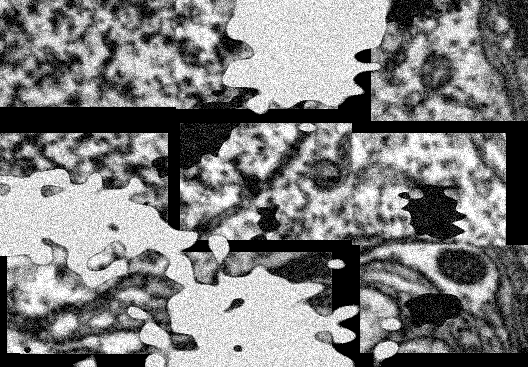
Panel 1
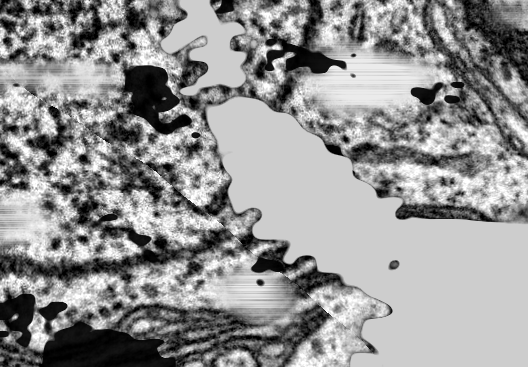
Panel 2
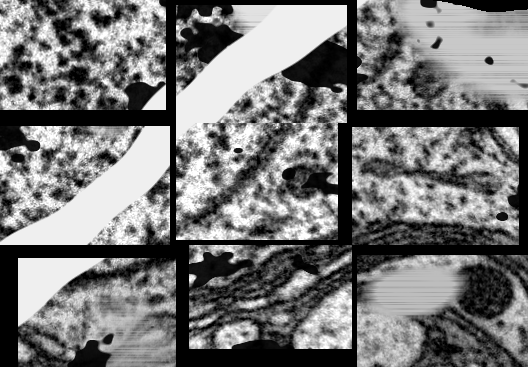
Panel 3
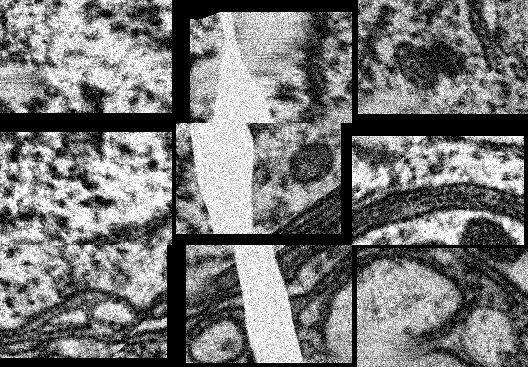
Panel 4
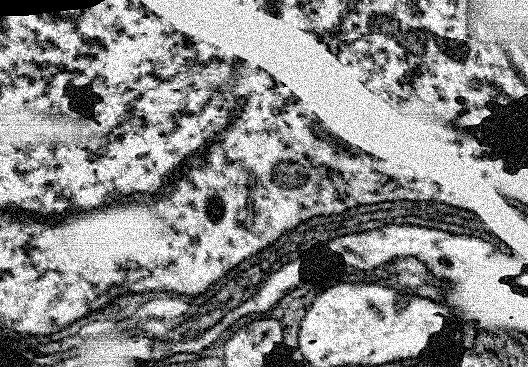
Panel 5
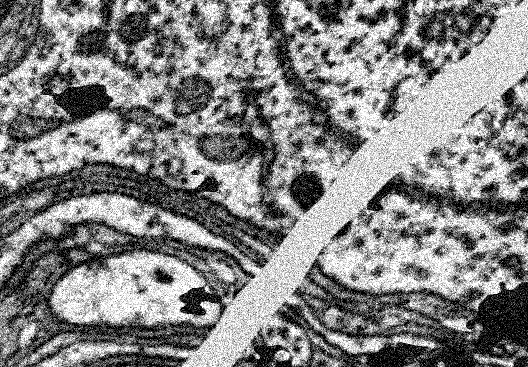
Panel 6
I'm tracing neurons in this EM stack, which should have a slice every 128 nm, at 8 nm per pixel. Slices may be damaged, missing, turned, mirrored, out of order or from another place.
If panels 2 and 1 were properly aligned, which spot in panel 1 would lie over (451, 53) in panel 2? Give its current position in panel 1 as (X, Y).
(499, 65)

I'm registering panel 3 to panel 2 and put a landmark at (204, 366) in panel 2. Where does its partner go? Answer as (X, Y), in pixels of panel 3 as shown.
(198, 343)

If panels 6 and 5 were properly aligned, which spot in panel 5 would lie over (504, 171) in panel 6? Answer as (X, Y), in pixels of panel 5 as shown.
(50, 165)

